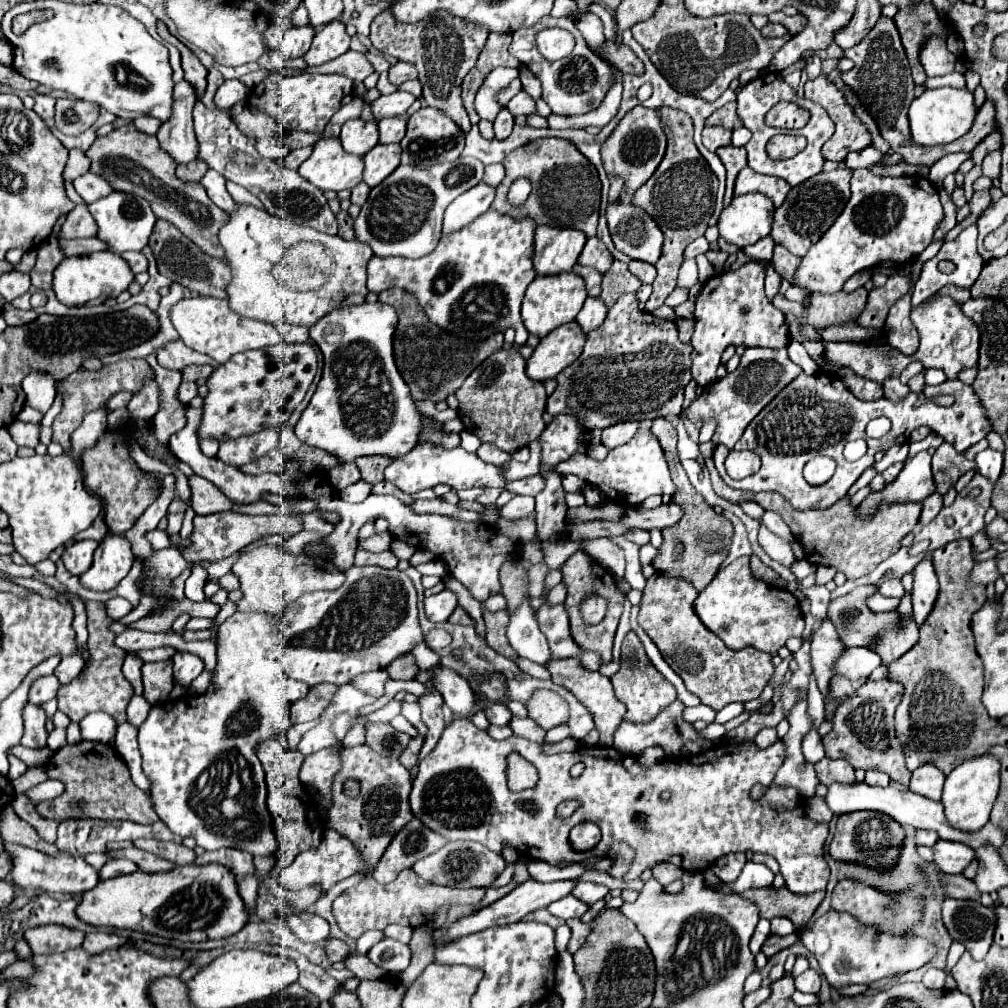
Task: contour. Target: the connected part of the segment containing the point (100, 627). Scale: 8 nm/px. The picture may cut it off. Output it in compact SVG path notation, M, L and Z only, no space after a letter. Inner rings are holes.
M86 602L88 610L88 648L90 648L90 664L80 676L76 676L70 684L62 686L58 690L58 710L64 712L72 722L80 722L90 712L106 712L112 718L118 720L118 724L126 722L126 706L134 694L132 684L122 674L122 662L124 662L124 650L120 650L114 644L116 634L110 632L112 620L106 616L104 604L100 602Z

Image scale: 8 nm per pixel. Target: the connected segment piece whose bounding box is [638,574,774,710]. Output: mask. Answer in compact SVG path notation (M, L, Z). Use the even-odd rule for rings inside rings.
M660 574L650 576L638 614L642 630L658 646L668 666L680 678L684 678L686 690L698 696L700 702L710 706L712 710L722 710L732 702L758 698L766 682L774 674L772 656L756 648L742 648L734 652L724 646L724 642L720 642L716 634L708 632L708 628L700 620L696 620L696 612L692 610L696 594L698 592L692 588L692 584L684 584L680 578L664 578Z

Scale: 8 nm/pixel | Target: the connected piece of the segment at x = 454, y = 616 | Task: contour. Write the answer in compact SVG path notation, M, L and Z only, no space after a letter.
M458 606L458 608L456 608L452 614L450 614L448 622L450 622L450 624L470 624L470 626L474 626L472 618L466 614L466 610L464 610L462 606Z

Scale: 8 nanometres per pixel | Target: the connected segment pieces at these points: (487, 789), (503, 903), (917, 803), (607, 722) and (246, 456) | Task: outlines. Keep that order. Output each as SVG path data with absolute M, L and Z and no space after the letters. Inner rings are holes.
M454 720L454 722L448 724L446 730L442 732L442 736L440 736L436 748L432 750L432 754L420 764L420 770L418 770L418 774L416 774L416 778L414 778L414 782L412 782L410 808L412 808L412 814L414 814L416 818L420 818L420 820L422 820L426 826L430 826L432 830L444 834L446 840L474 840L474 842L480 842L480 844L488 846L488 848L494 850L494 852L500 852L504 846L512 846L512 848L520 850L522 854L528 852L528 856L534 858L534 860L544 860L544 862L548 862L548 864L552 864L552 866L558 866L558 868L564 868L564 866L574 864L574 862L584 862L584 860L588 860L590 856L608 856L608 858L612 860L612 864L614 864L614 878L624 878L624 880L640 878L640 874L642 874L646 868L654 868L654 866L658 866L658 864L662 864L662 862L676 864L678 868L688 870L688 872L700 872L700 870L706 870L708 866L712 866L712 862L716 862L720 856L726 856L726 854L730 854L730 852L758 852L758 854L770 854L770 856L774 856L774 858L778 860L780 872L782 872L784 882L786 882L786 888L788 888L790 892L794 892L794 894L812 894L812 892L816 892L816 890L826 890L828 876L830 876L828 864L826 864L826 860L822 860L822 856L824 856L824 846L826 846L826 838L828 838L828 824L826 824L826 822L816 822L816 820L808 818L808 814L806 814L806 802L802 800L802 796L800 796L800 792L798 792L796 788L782 788L782 786L778 786L778 784L774 782L774 776L776 776L778 768L782 766L784 758L786 758L786 746L784 746L782 740L774 742L774 744L768 746L766 750L758 748L758 746L754 744L754 740L720 742L718 746L714 746L714 748L710 748L710 750L704 750L704 752L700 752L700 754L684 756L684 758L682 758L682 756L664 758L662 762L656 762L656 764L652 764L652 766L642 766L642 764L638 762L636 756L620 754L620 752L614 750L614 748L598 748L598 746L596 746L596 748L578 748L578 750L574 750L574 752L560 752L560 754L546 756L546 754L540 750L540 744L530 742L530 740L526 740L526 738L510 736L510 738L498 742L498 740L490 738L484 730L476 728L470 720ZM510 752L518 752L522 758L526 758L528 762L532 762L532 764L538 768L540 780L538 780L538 784L536 784L532 790L512 792L512 790L508 788L508 784L506 784L506 764L508 764L508 754L510 754ZM576 762L584 762L584 766L586 766L580 778L572 778L572 776L568 774L568 770L570 770ZM756 782L768 786L764 798L760 798L760 800L752 800L752 798L750 798L750 788L752 788ZM662 790L670 790L670 792L672 792L672 798L670 798L668 802L652 800L652 792L654 792L654 798L660 798L660 792L662 792ZM572 798L580 800L582 806L580 806L570 818L558 818L558 816L556 816L556 806L558 806L562 800L572 800ZM580 822L594 822L594 824L598 824L598 828L600 828L602 834L604 834L604 846L596 846L596 848L592 848L590 852L576 852L576 850L572 850L572 846L570 846L570 842L568 842L568 834L570 834L570 830L572 830L576 824L580 824Z
M528 880L520 886L516 886L510 894L502 896L500 900L492 902L490 906L484 906L480 908L478 912L466 916L466 918L460 918L456 922L452 922L444 932L440 930L434 930L434 944L436 946L442 946L442 944L448 944L448 942L454 942L456 938L462 938L462 936L468 936L468 934L474 934L474 932L482 932L490 926L506 926L506 924L512 924L512 922L520 922L526 914L530 914L532 910L538 910L538 908L546 908L548 904L564 898L570 894L570 890L576 886L574 880L560 880L560 882L550 882L550 884L544 884L544 882L536 882L536 880Z
M858 782L858 784L832 784L828 788L828 796L826 796L826 802L830 806L830 810L834 814L846 814L846 812L856 812L856 810L878 810L878 812L884 812L888 816L892 816L896 822L900 822L902 826L904 824L910 824L918 830L934 830L938 832L938 836L942 840L952 840L952 842L962 842L970 848L980 848L980 846L986 846L986 844L992 844L998 852L1006 840L1006 830L998 828L998 826L992 826L990 822L980 828L978 832L962 832L962 830L956 830L944 816L944 806L942 802L936 802L936 800L928 800L924 796L918 796L914 792L902 792L902 790L896 790L892 786L886 786L886 788L878 788L878 786L868 786L864 782Z
M568 658L568 660L552 660L548 666L546 666L552 674L552 682L572 690L572 694L576 694L576 698L580 702L584 702L584 706L588 706L588 710L592 712L594 716L594 722L596 722L596 728L600 730L600 746L612 746L612 734L616 730L616 726L622 722L622 716L624 716L624 704L616 700L614 696L614 690L612 690L612 684L610 684L610 678L602 676L600 672L592 672L588 668L582 666L580 658Z
M262 430L252 436L244 436L232 442L222 442L216 458L228 466L244 466L274 450L278 446L276 436L278 436L276 430Z

